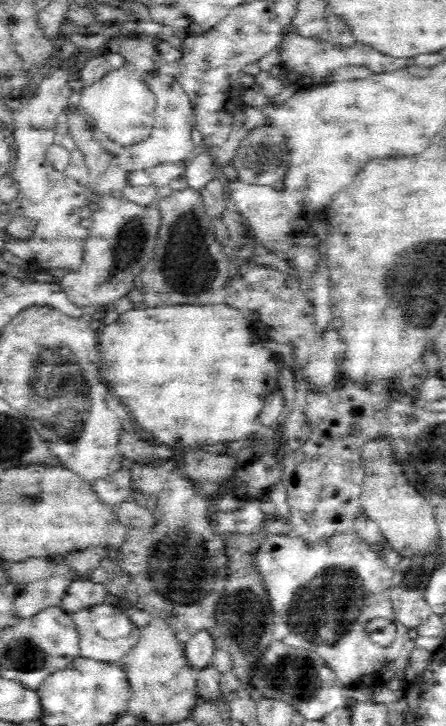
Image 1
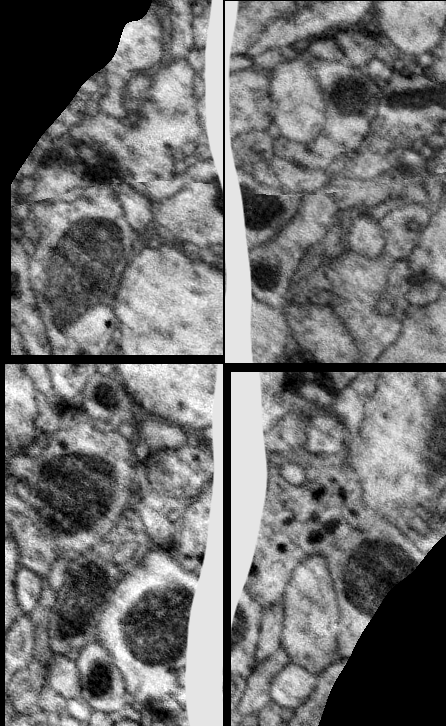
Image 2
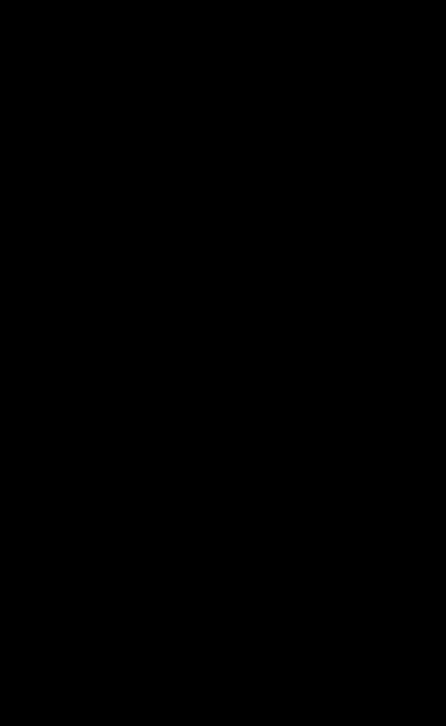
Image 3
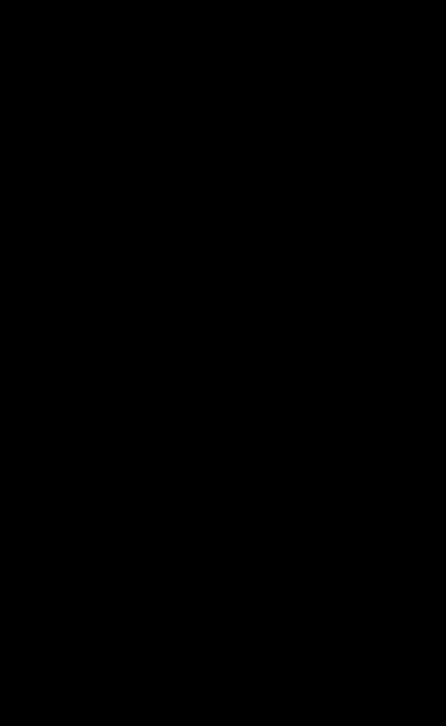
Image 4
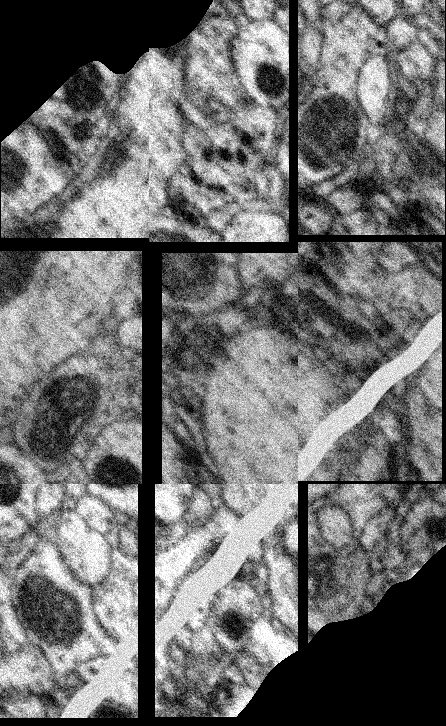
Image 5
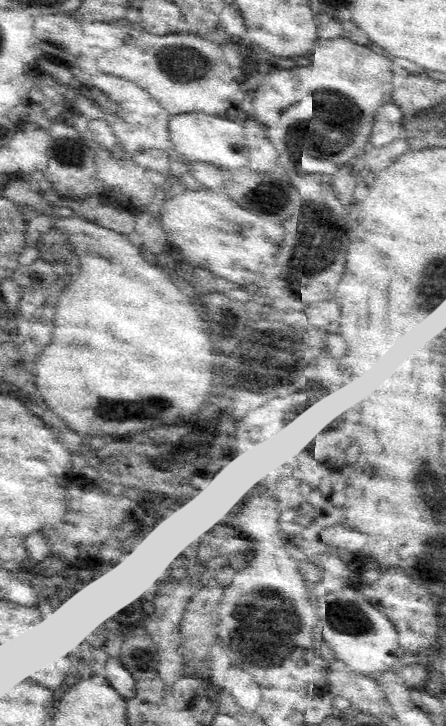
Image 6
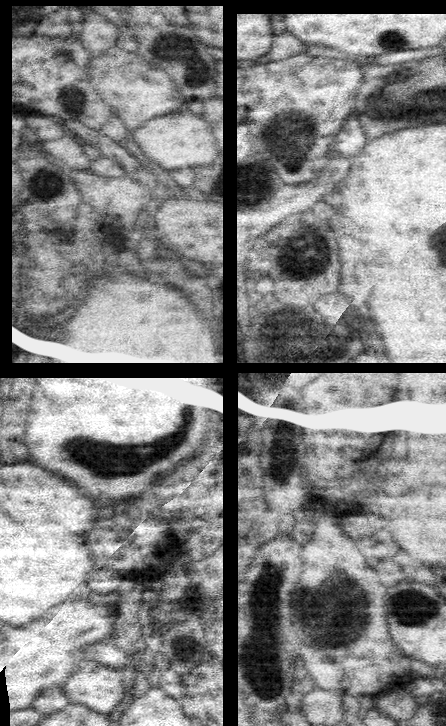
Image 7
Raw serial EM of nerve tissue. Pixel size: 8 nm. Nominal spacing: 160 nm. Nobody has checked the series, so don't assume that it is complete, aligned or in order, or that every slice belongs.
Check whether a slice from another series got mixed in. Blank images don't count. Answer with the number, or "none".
none

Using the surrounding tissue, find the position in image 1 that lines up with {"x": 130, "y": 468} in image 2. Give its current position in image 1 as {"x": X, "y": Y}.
{"x": 215, "y": 498}

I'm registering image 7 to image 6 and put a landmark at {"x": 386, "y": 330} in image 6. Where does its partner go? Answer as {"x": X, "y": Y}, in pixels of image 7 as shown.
{"x": 410, "y": 309}

